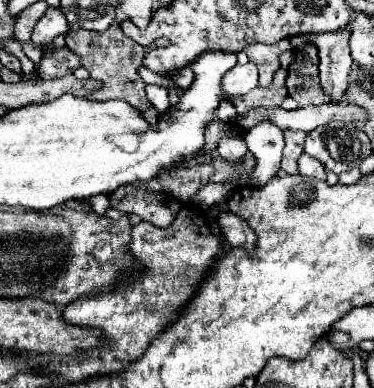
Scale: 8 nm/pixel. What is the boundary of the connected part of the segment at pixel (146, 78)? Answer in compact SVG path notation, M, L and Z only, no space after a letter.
M141 66L141 68L139 68L139 76L143 78L143 82L145 82L145 84L159 84L159 86L169 84L165 78L159 78L155 72L151 72L151 70L149 70L149 68L145 68L145 66Z

